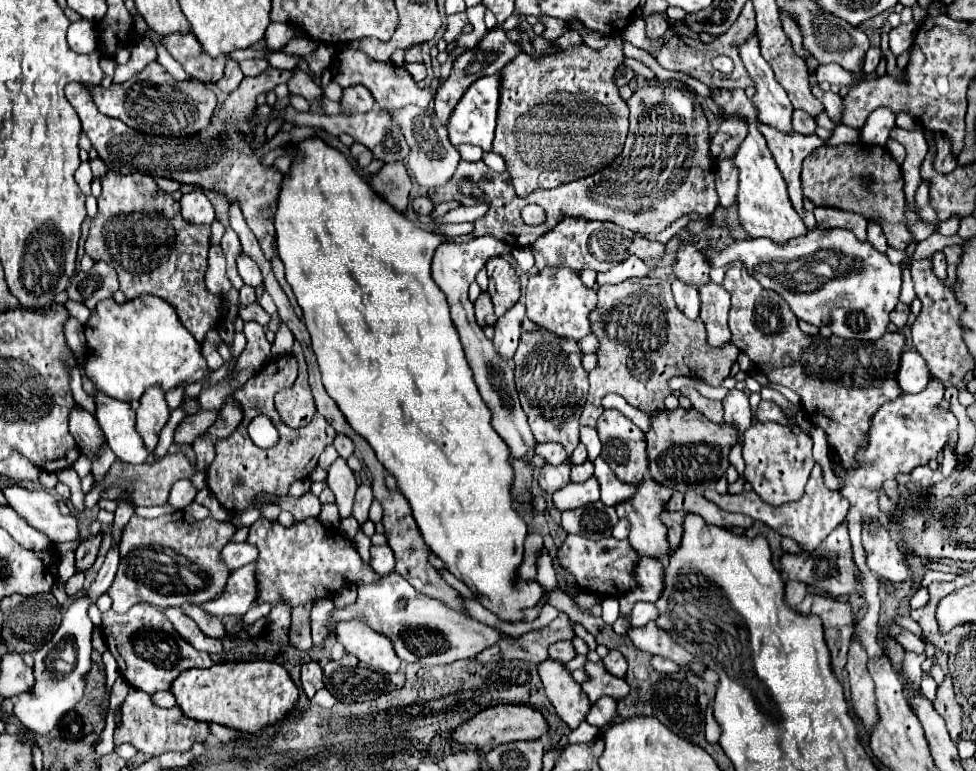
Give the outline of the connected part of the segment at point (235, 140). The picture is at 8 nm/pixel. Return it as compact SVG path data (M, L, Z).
M270 66L266 72L262 72L262 76L244 78L240 82L240 86L234 92L228 94L228 98L224 100L224 104L218 110L218 114L212 116L212 122L208 124L208 128L202 130L202 132L196 132L194 136L188 136L184 142L180 138L166 138L164 140L162 136L148 136L148 134L142 134L142 132L138 132L134 128L128 128L122 120L114 120L114 118L108 118L108 116L100 114L98 108L94 106L90 94L88 94L88 90L78 86L76 82L66 86L66 98L74 106L74 110L78 112L78 118L82 122L82 130L90 138L92 146L98 150L98 156L102 158L106 168L112 168L112 170L122 172L122 174L146 172L146 174L150 174L154 178L172 178L172 180L178 180L180 184L194 184L194 186L212 190L212 192L224 194L228 198L228 202L238 202L238 206L240 206L240 210L244 214L244 220L248 222L248 228L256 234L258 242L262 244L262 250L264 250L266 258L272 258L276 254L276 250L272 248L272 244L274 244L272 208L276 208L276 200L278 200L278 190L276 188L282 186L284 176L274 166L264 166L262 164L262 156L256 156L254 148L250 148L248 136L252 134L252 126L258 124L258 118L248 118L248 116L254 114L254 102L256 102L256 96L260 92L274 90L278 84L288 82L290 76L292 76L292 72L278 70L278 68Z

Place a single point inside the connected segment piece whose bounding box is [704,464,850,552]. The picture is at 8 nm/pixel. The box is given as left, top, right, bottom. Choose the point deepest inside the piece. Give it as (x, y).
(825, 509)

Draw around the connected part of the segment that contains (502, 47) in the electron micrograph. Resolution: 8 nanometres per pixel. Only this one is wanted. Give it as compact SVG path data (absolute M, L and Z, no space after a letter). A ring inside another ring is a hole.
M496 26L494 30L490 30L490 32L482 38L482 42L480 42L478 46L474 46L474 48L468 50L468 52L464 52L462 56L458 56L458 58L454 60L454 64L452 64L452 70L450 70L448 80L436 90L436 96L434 96L434 104L436 104L434 112L436 112L438 120L446 126L446 124L448 124L448 118L450 118L450 112L454 112L454 104L458 104L458 100L464 96L466 88L470 88L472 82L476 82L478 78L482 78L482 76L486 76L486 74L496 74L496 72L500 72L500 70L502 70L514 56L518 56L518 54L520 54L518 44L516 44L516 42L510 42L510 40L506 38L504 30L502 30L500 26Z

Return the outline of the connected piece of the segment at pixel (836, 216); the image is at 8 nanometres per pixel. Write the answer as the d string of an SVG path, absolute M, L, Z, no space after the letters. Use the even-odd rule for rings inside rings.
M816 206L814 216L820 230L846 228L846 230L852 230L858 240L866 240L866 218L856 216L856 212L846 212L830 206Z

